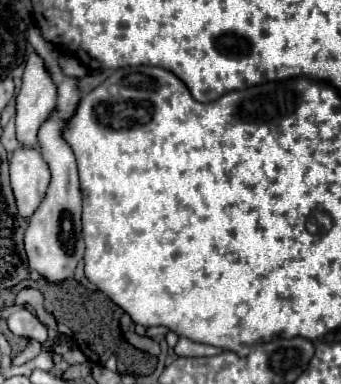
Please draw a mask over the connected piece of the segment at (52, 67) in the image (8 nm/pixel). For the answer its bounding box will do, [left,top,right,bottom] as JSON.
[25,27,85,283]

